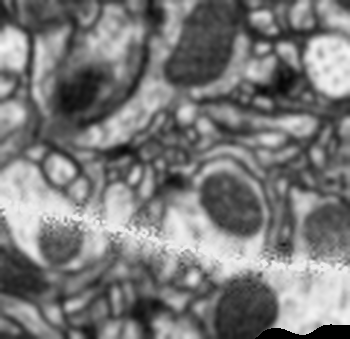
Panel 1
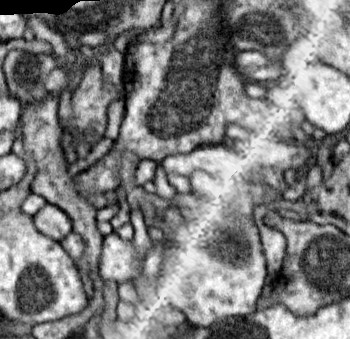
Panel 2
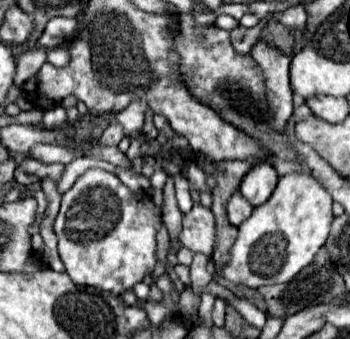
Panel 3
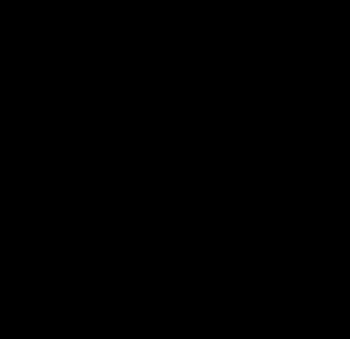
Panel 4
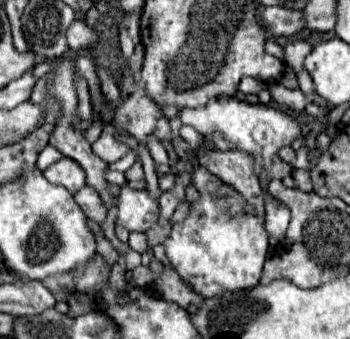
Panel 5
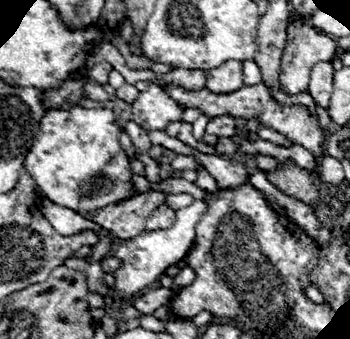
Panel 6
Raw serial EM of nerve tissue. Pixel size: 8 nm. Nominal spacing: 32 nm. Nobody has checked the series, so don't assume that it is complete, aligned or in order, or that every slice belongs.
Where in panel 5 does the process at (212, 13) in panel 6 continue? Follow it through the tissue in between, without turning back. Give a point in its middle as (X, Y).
(41, 233)

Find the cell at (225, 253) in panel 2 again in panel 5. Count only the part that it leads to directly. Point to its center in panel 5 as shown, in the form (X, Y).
(222, 248)

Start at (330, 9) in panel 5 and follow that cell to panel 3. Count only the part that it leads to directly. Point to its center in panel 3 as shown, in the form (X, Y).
(18, 27)

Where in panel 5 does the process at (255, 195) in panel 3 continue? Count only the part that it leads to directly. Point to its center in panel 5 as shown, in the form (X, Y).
(66, 173)

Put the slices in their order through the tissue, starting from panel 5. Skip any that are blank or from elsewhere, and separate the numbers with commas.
5, 6, 2, 1, 3

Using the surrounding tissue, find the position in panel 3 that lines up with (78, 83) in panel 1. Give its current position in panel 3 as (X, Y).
(246, 96)

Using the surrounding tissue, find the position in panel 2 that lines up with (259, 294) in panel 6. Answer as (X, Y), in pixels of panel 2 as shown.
(200, 61)

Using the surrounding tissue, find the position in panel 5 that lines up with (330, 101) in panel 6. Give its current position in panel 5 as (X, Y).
(22, 76)

